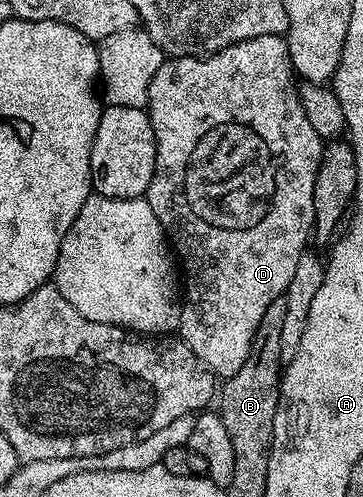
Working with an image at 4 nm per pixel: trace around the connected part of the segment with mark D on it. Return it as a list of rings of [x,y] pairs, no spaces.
[[[257,35],[257,39],[245,39],[212,53],[209,57],[172,57],[164,60],[157,75],[153,75],[153,83],[149,83],[146,110],[155,136],[155,170],[145,200],[153,207],[153,215],[157,215],[168,242],[181,262],[182,276],[183,273],[187,276],[185,296],[179,310],[178,336],[190,347],[193,355],[197,355],[200,363],[219,379],[226,379],[241,371],[241,363],[245,363],[249,355],[255,332],[261,323],[261,315],[265,315],[265,310],[269,308],[269,303],[273,303],[273,299],[286,293],[289,279],[293,279],[293,271],[297,271],[297,259],[301,259],[313,237],[313,187],[317,183],[317,171],[323,158],[325,141],[317,135],[317,131],[313,131],[313,123],[309,123],[309,115],[305,115],[305,107],[299,98],[300,86],[295,85],[295,81],[297,82],[297,74],[291,66],[286,36]]]

